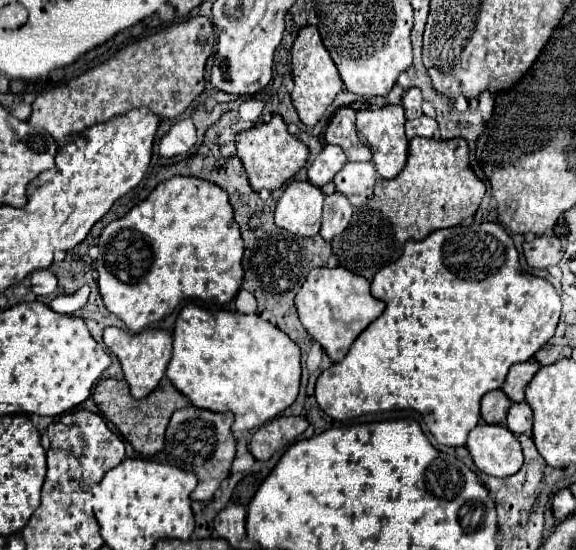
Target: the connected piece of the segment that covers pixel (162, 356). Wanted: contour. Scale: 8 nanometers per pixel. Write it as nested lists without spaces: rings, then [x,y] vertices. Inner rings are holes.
[[[107,327],[103,333],[103,341],[119,357],[125,381],[131,387],[131,395],[135,399],[147,397],[165,375],[167,363],[171,359],[171,335],[161,329],[145,329],[141,333],[129,333],[119,327]]]

